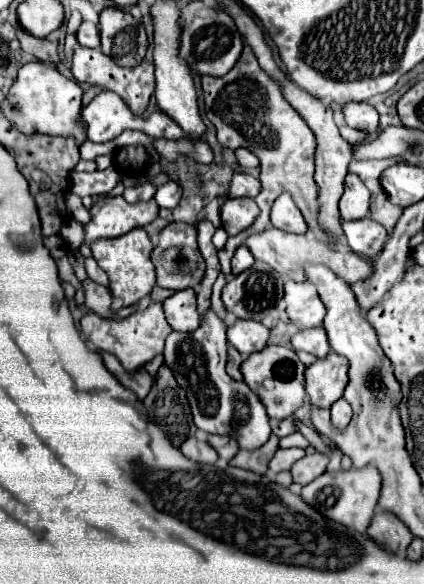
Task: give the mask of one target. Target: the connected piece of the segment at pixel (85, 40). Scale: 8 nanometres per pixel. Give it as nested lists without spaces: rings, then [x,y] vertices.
[[[82,22],[80,28],[78,28],[76,38],[78,38],[80,46],[100,48],[100,32],[98,32],[98,26],[92,24],[92,22]]]

